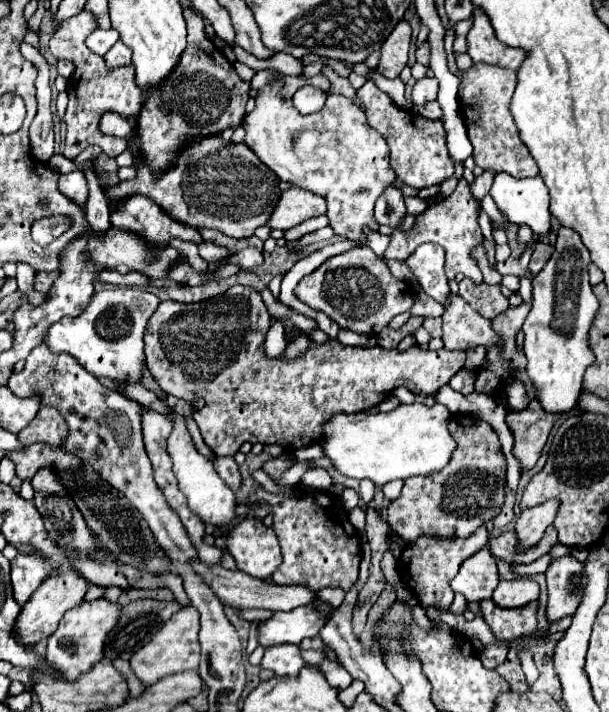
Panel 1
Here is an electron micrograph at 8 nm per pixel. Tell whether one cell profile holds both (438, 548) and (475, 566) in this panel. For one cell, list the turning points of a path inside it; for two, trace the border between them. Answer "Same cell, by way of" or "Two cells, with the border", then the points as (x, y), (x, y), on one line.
Two cells, with the border (455, 594), (451, 582), (456, 577), (462, 563), (478, 551), (487, 548)

